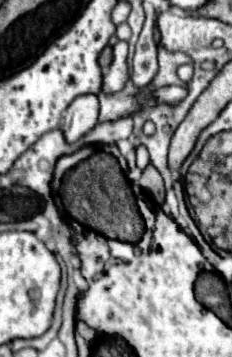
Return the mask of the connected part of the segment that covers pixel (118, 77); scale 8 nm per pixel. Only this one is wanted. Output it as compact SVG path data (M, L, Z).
M118 42L114 46L114 62L110 64L110 70L102 78L102 88L106 92L120 90L124 86L124 82L128 80L126 56L128 56L128 42Z

